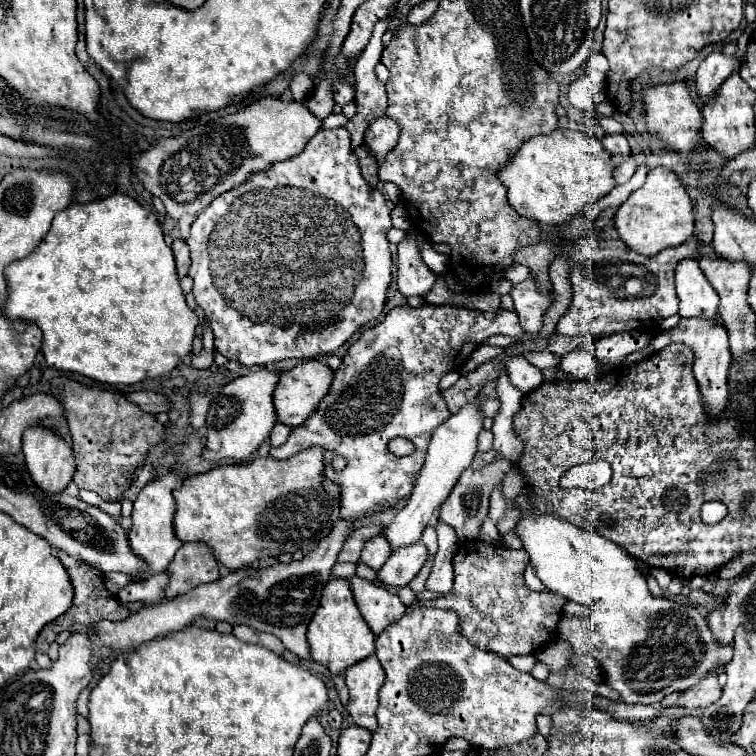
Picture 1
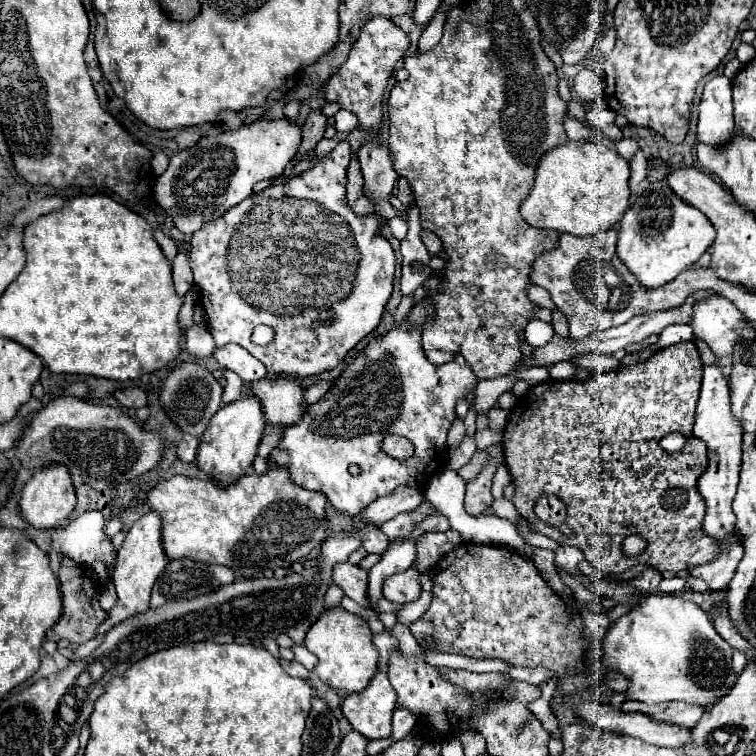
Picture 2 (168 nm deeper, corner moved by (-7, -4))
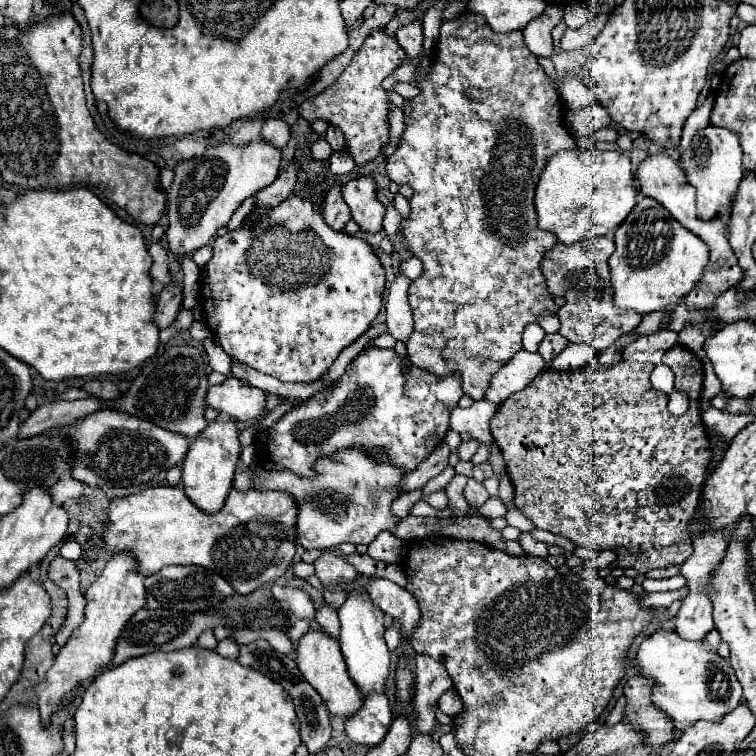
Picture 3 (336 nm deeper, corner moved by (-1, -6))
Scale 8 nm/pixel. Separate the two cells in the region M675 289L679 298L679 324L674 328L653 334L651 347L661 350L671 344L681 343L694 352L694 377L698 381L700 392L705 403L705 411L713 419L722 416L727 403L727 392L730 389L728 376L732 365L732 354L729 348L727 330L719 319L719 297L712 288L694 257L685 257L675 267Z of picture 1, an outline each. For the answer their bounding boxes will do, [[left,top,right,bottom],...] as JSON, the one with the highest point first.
[[675,257,719,319],[651,317,733,419]]

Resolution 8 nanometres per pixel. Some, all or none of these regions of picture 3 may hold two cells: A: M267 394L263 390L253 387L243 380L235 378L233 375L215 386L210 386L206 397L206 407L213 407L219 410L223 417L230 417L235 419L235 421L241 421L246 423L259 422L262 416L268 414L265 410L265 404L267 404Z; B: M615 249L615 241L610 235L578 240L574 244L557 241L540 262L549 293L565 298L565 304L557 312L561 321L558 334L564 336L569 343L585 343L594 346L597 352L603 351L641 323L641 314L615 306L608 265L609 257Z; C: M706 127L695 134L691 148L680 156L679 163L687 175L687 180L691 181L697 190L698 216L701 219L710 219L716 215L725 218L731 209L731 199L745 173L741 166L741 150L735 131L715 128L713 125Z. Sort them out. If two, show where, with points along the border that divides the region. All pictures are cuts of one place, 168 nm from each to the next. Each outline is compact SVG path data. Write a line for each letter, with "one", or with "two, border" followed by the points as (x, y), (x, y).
A: one
B: one
C: one

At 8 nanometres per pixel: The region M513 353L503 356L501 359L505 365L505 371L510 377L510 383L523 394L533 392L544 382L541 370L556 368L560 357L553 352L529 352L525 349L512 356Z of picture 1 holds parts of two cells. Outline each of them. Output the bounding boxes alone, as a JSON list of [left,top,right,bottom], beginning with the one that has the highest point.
[[520,349,560,370],[501,353,544,394]]

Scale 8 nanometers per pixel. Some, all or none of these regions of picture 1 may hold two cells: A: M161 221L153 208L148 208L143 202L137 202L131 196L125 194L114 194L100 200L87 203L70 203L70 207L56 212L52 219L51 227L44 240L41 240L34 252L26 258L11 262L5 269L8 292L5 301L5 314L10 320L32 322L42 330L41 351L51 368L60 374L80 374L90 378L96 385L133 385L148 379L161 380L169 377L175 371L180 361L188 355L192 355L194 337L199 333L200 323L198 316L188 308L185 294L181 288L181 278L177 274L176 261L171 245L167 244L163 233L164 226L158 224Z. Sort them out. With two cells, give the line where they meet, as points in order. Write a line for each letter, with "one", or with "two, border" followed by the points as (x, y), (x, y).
A: one

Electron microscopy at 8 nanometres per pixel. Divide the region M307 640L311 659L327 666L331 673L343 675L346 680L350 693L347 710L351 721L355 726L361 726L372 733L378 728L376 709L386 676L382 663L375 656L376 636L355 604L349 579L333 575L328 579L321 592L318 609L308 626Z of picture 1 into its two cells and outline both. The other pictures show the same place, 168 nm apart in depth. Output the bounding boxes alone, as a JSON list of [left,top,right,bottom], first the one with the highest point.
[[307,575,376,675],[343,654,386,733]]

